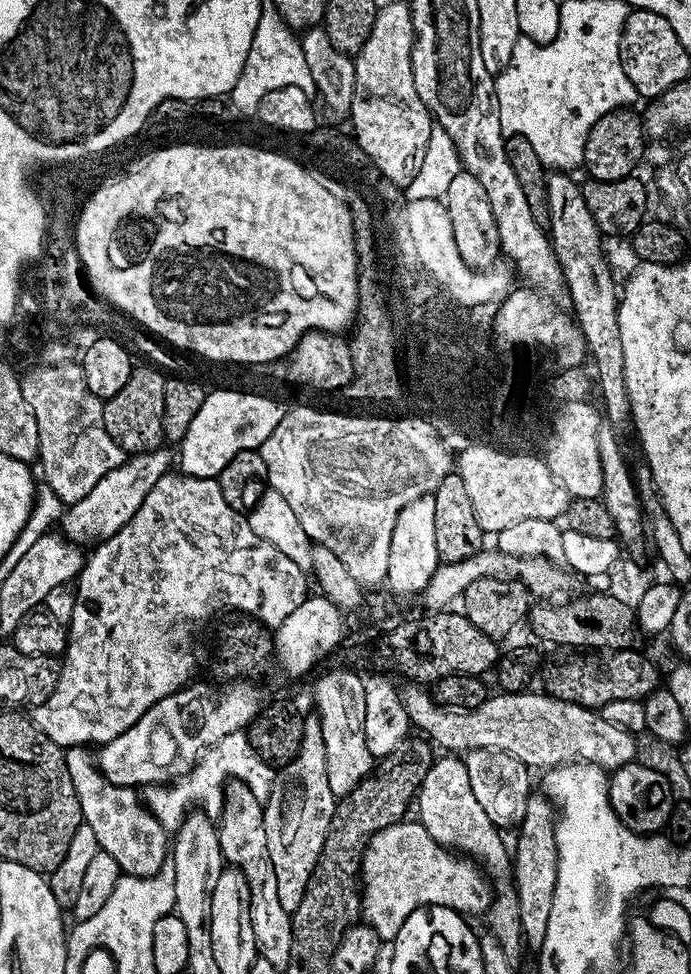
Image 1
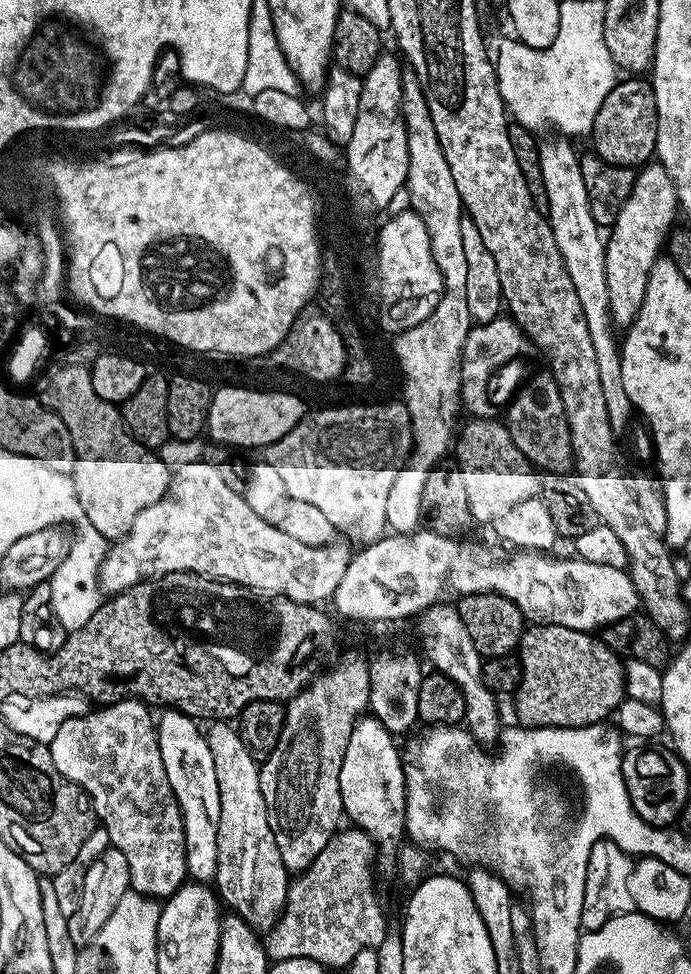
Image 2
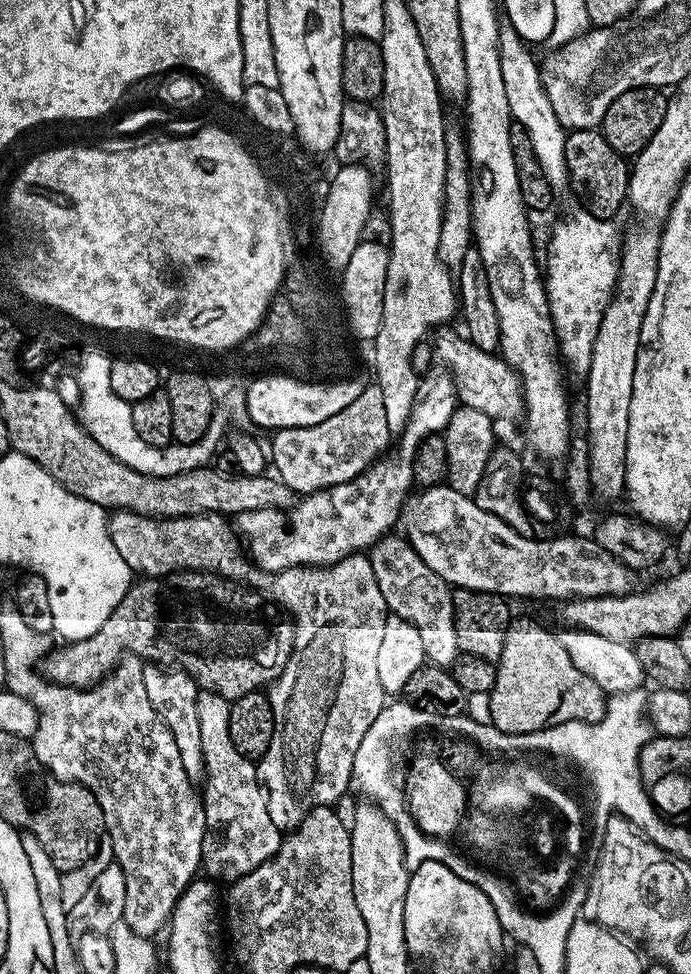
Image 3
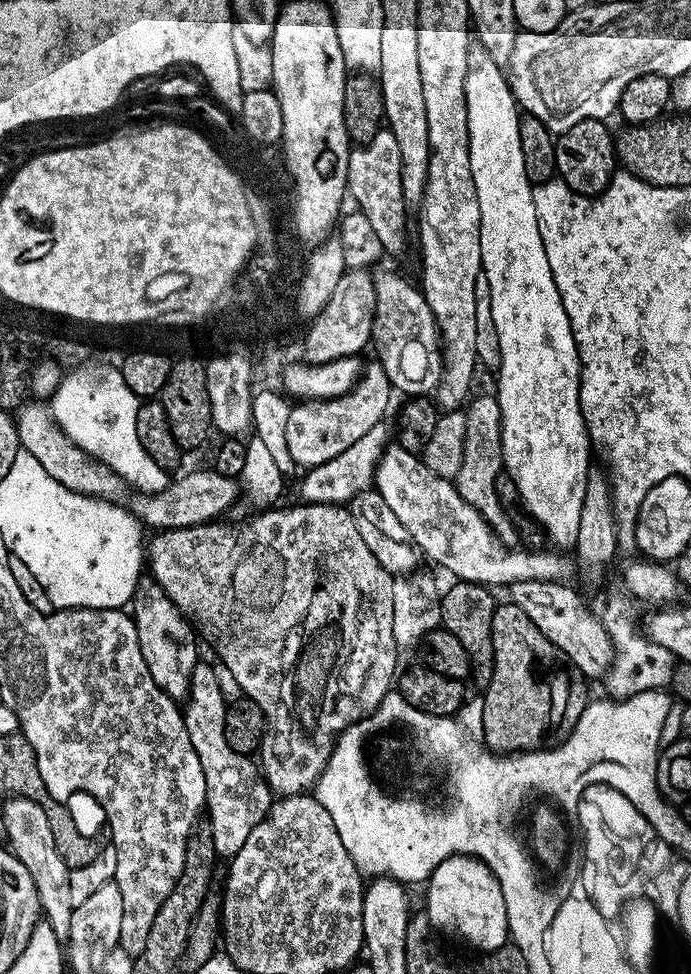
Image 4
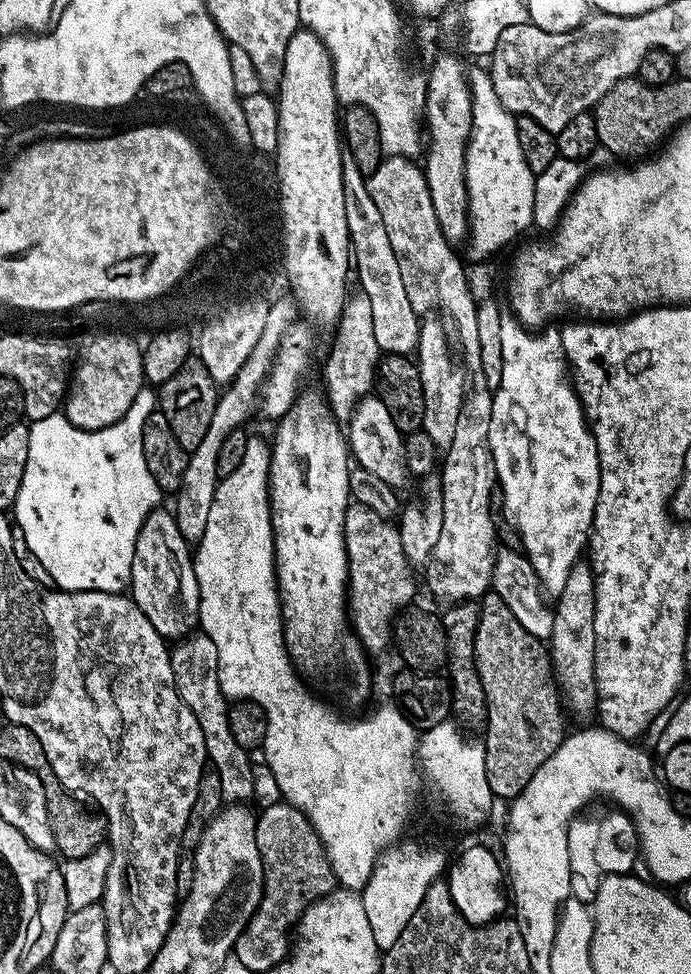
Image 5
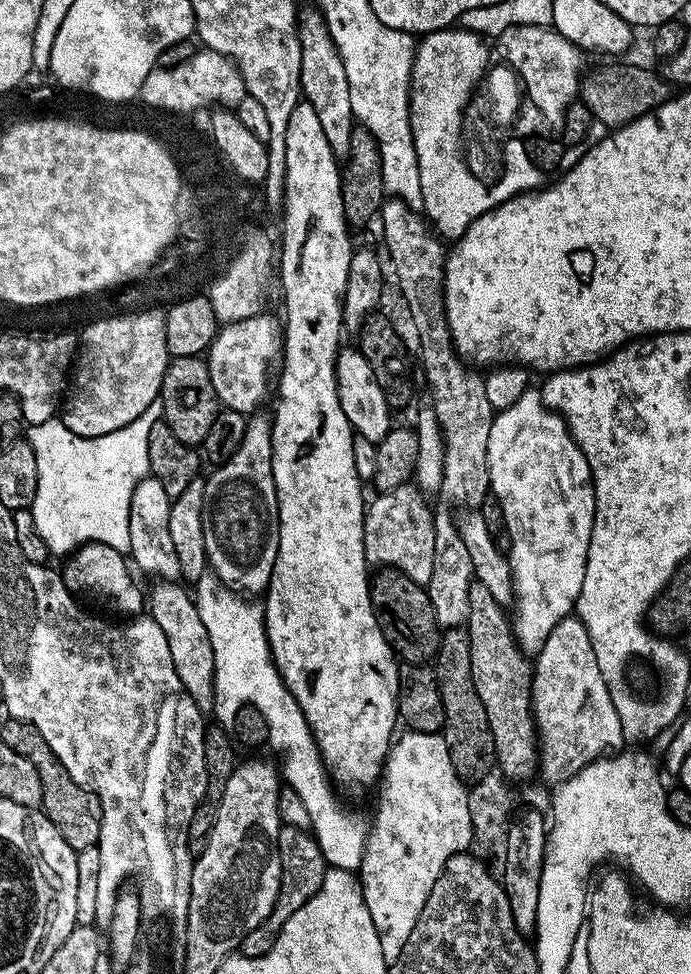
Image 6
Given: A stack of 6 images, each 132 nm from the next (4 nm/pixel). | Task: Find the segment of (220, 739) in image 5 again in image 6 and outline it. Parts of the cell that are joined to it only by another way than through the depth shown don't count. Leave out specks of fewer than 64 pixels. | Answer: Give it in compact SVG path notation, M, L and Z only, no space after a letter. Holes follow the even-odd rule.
M156 582L152 588L152 596L147 597L146 608L154 622L162 626L162 634L166 634L166 642L170 646L170 658L174 658L174 670L178 670L178 678L182 686L194 698L201 713L212 712L214 698L214 646L210 646L210 634L206 634L206 626L202 626L202 614L198 614L196 601L183 588L180 582Z

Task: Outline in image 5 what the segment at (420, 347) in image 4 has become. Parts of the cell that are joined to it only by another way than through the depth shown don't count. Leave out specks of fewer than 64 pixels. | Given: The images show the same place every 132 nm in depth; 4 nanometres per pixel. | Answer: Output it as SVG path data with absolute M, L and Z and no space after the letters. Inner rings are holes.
M347 150L342 151L342 198L346 206L346 226L354 270L358 272L361 293L370 298L373 311L374 338L387 355L411 355L415 353L420 337L421 317L410 305L399 273L398 260L391 249L386 226L382 223L382 213L374 198L370 198L368 177L354 162Z

